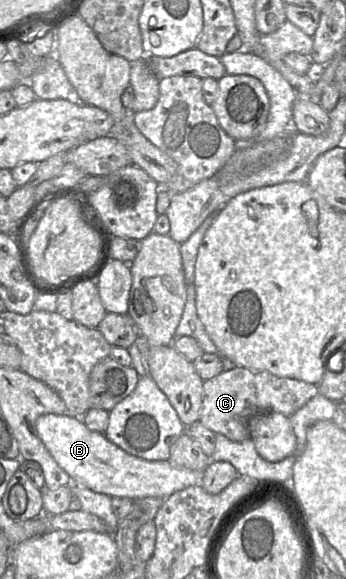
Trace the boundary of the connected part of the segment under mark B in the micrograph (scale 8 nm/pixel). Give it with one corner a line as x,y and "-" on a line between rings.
44,414
35,422
38,436
58,465
70,476
72,482
110,497
128,497
133,500
145,497
168,498
173,493
189,486
202,484
204,470
190,470
177,467
169,460
148,461
131,455
106,438
104,433
90,430
82,417
70,415

